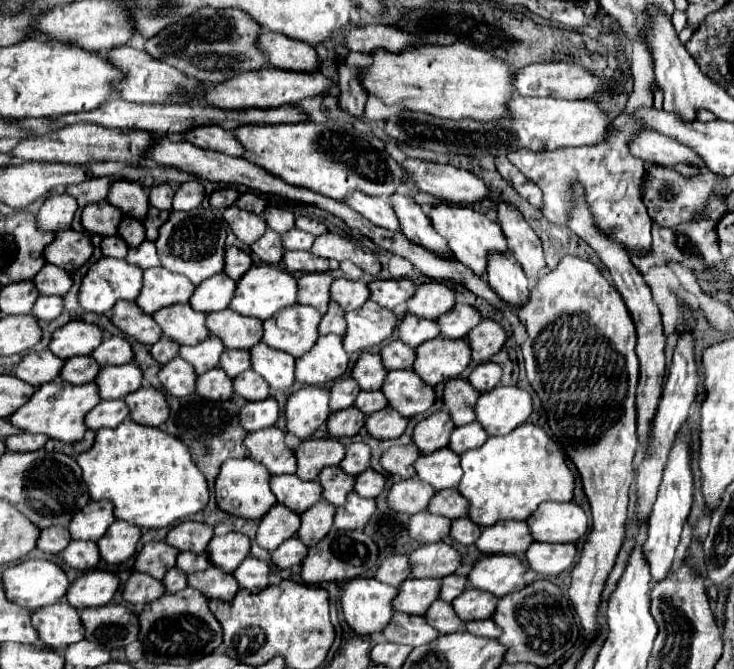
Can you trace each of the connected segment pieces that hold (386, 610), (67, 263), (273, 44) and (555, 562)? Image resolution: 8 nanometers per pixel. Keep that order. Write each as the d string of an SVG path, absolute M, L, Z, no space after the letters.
M374 578L346 580L340 598L346 624L360 636L382 632L394 614L390 602L396 592L396 588Z
M76 230L56 232L54 242L44 248L44 258L54 266L64 268L66 272L74 272L76 268L80 268L90 258L90 254L90 236L86 232Z
M262 32L258 46L262 52L266 52L270 68L286 68L294 72L320 70L320 58L316 50L302 40L294 40L278 32Z
M534 542L524 552L528 568L542 576L560 574L566 568L574 566L576 560L576 546L574 544L544 544Z

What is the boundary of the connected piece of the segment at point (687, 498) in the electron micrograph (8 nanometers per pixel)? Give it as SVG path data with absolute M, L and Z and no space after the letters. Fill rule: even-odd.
M684 432L684 440L678 438L674 442L674 446L670 448L662 484L658 490L658 498L656 498L650 518L648 518L650 530L648 530L648 540L644 544L644 554L650 562L650 574L654 580L662 580L670 574L674 552L680 542L680 532L690 514L692 492L694 492L694 476L692 476L692 468L690 468L690 432Z

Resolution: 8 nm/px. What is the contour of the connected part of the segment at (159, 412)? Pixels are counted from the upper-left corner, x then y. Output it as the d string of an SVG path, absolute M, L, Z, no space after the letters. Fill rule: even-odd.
M142 386L130 396L124 398L124 402L130 408L130 420L138 422L142 426L162 426L166 422L168 412L168 402L164 394L156 388Z

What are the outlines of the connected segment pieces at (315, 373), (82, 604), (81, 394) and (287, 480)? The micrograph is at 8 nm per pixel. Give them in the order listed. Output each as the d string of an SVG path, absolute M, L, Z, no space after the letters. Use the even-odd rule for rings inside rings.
M320 336L316 344L296 360L296 382L322 386L340 378L348 368L348 356L342 348L342 336Z
M88 570L70 584L66 592L66 602L80 612L84 608L108 604L116 590L118 590L116 574L106 570Z
M46 382L42 386L36 388L34 396L22 406L18 408L18 412L14 412L12 416L8 416L6 420L26 432L40 432L46 434L54 440L60 442L78 442L82 440L86 426L84 426L84 416L98 404L98 390L94 388L94 384L82 384L82 386L72 386L72 384L64 384L64 382Z
M296 474L272 476L270 478L270 490L274 492L278 504L290 508L296 514L310 508L322 496L322 486L316 480L304 482L304 480L298 480Z

